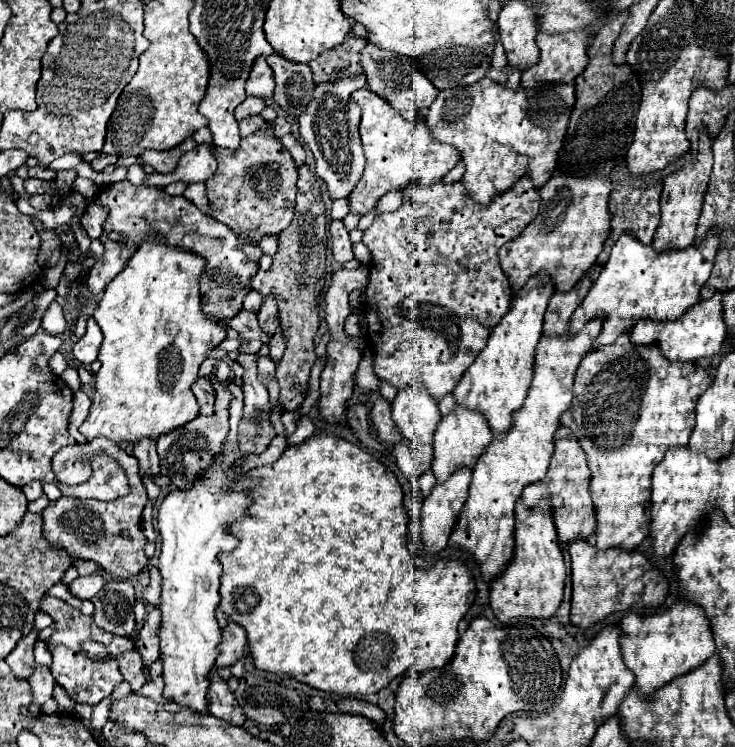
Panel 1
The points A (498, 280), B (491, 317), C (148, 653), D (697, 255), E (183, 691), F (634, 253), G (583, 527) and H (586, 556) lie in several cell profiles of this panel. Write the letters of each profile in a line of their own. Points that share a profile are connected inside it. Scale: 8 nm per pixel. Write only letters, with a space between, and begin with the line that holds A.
A B
C
D F
E
G
H

